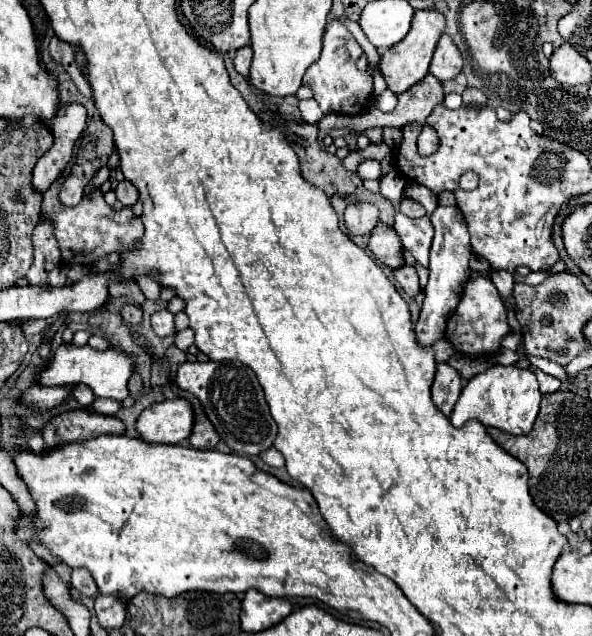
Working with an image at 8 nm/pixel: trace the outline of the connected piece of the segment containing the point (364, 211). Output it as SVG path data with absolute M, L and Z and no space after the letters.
M369 202L349 204L345 210L345 226L351 234L359 234L359 236L371 234L377 222L379 222L379 210Z

